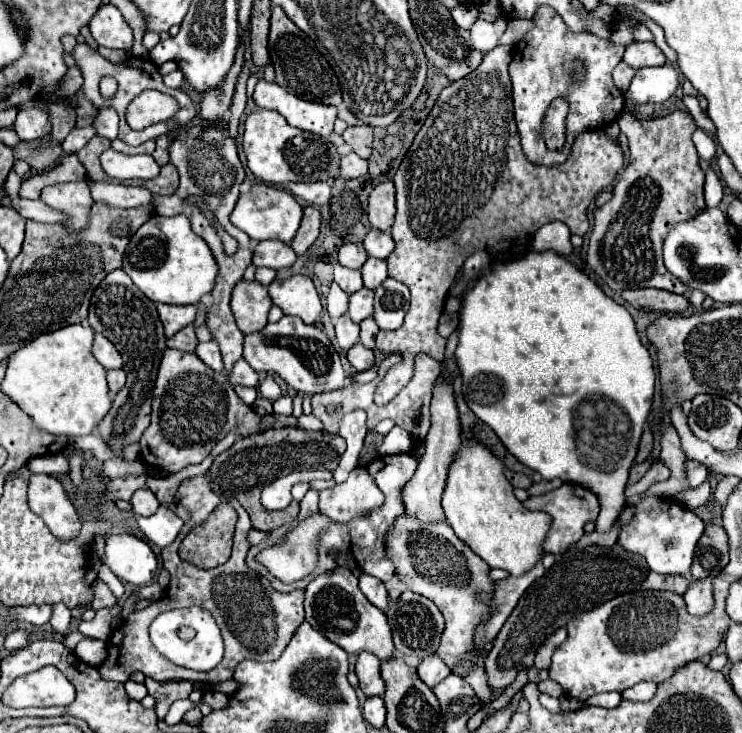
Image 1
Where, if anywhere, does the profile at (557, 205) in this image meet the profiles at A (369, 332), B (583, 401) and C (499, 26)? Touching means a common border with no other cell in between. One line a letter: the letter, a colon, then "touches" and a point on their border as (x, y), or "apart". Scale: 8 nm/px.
A: touches (375, 338)
B: touches (512, 259)
C: touches (490, 49)

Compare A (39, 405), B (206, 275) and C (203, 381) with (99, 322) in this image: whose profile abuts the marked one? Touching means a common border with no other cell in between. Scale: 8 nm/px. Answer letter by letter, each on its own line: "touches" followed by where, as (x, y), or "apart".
A: touches (106, 413)
B: touches (137, 286)
C: touches (152, 395)

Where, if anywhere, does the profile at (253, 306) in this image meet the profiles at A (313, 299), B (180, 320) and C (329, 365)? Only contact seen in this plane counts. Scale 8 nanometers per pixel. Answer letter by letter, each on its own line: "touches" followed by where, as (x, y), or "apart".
A: touches (269, 295)
B: apart
C: touches (257, 331)

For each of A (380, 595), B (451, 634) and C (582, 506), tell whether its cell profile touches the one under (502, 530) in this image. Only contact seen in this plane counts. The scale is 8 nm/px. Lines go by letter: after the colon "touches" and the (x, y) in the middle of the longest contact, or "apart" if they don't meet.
A: apart
B: touches (466, 545)
C: touches (546, 514)

